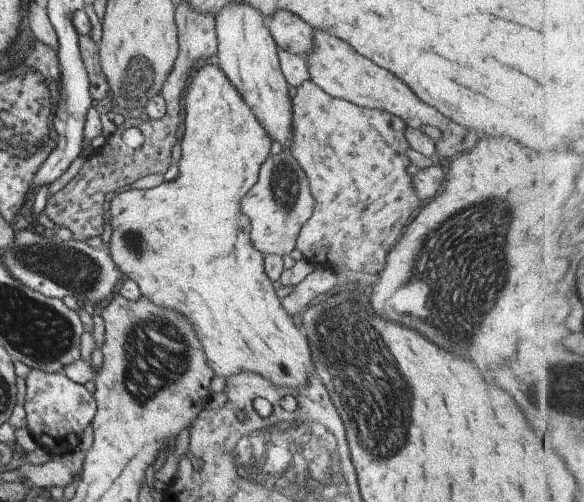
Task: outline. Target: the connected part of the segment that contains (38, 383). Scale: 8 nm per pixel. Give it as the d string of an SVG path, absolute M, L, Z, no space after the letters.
M29 369L25 380L25 397L22 410L25 412L25 424L28 432L38 446L43 447L51 455L62 454L75 448L79 436L91 424L95 413L95 400L84 385L72 382L61 372L45 373Z

